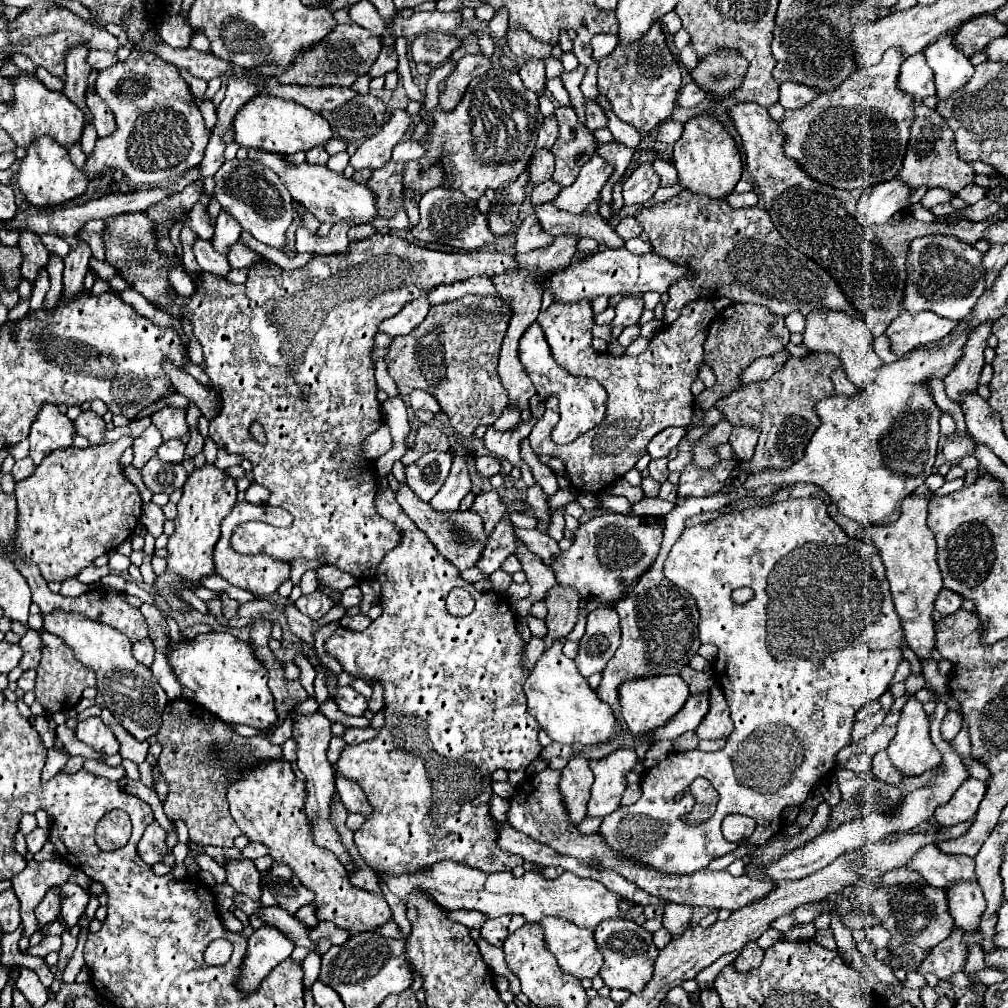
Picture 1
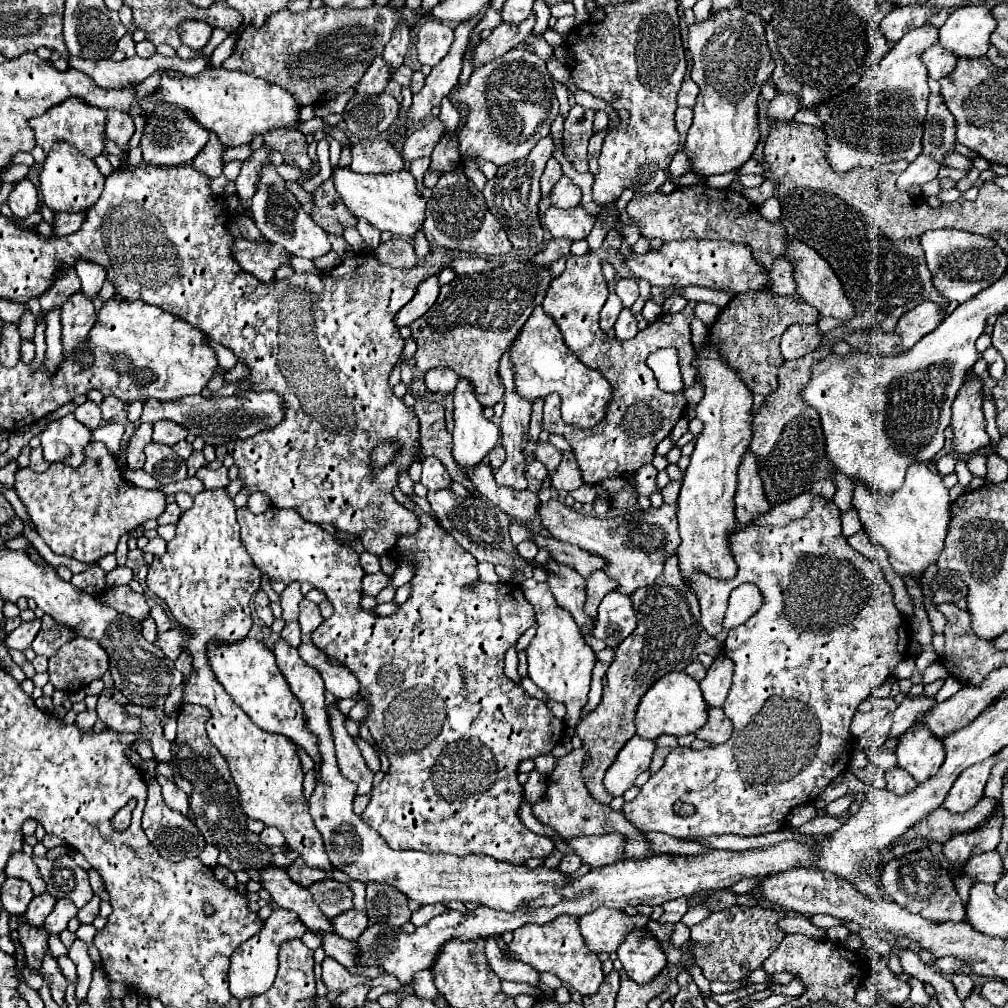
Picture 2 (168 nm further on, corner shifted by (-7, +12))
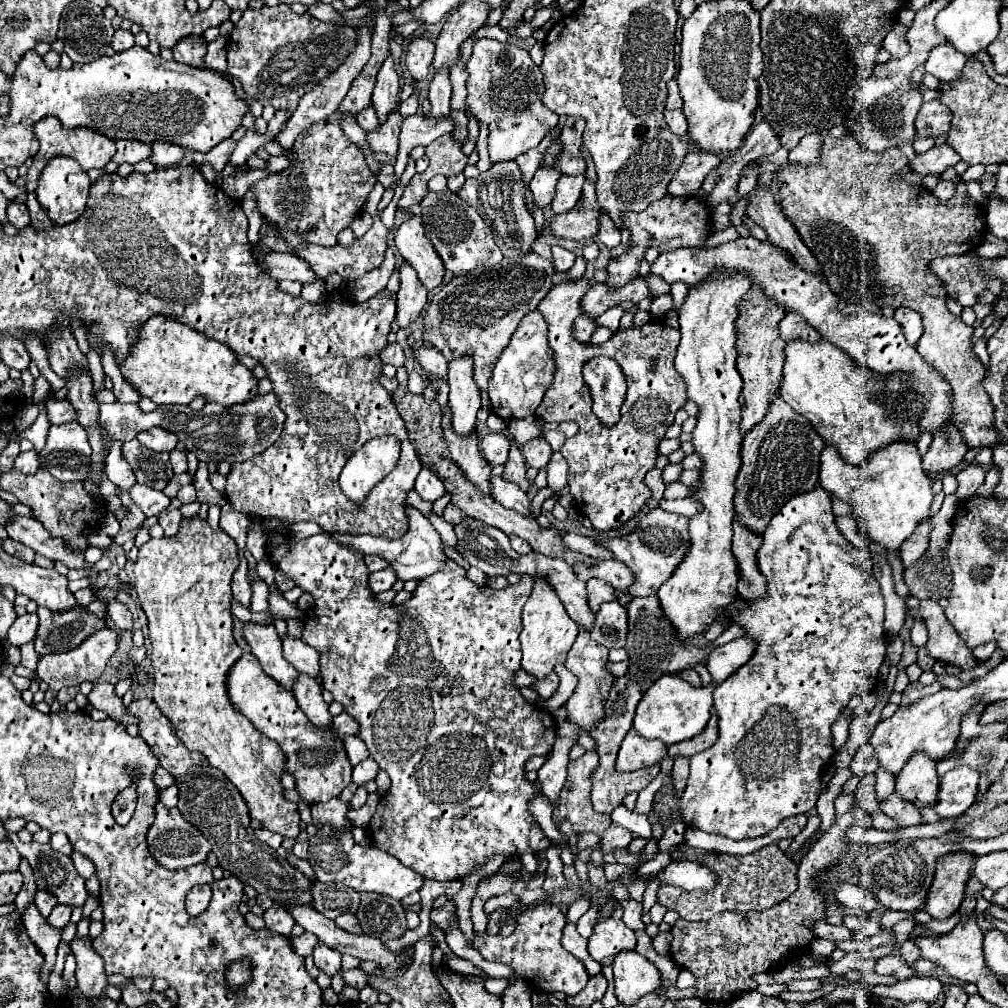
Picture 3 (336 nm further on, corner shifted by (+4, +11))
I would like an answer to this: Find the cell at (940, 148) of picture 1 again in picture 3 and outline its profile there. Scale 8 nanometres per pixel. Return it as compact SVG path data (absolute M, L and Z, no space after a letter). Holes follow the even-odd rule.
M939 100L923 102L917 118L915 118L915 130L919 138L937 138L941 134L947 134L951 126L951 110L941 104Z

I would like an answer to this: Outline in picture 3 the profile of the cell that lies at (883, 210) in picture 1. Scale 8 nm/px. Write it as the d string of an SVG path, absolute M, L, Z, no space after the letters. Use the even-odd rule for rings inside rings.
M933 146L931 150L917 154L917 158L911 162L911 170L919 176L929 176L929 174L943 174L947 168L955 166L961 160L961 156L949 146Z

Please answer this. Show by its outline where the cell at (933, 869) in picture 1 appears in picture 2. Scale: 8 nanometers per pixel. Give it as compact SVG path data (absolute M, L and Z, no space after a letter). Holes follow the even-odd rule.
M988 851L988 853L978 853L972 855L966 865L964 865L964 873L968 877L972 877L974 881L984 881L984 883L996 883L996 879L1000 879L1000 871L1002 871L1002 859L998 855L998 851Z

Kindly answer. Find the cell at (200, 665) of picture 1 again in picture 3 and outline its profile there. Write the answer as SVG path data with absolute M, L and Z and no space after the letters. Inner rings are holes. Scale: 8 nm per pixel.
M243 654L233 666L227 690L235 710L245 714L255 724L255 728L259 728L259 732L279 744L285 754L285 772L295 778L295 790L305 802L327 802L339 796L341 790L351 784L353 766L347 758L343 740L333 730L311 724L309 718L297 708L293 694L273 678L265 676L253 654Z

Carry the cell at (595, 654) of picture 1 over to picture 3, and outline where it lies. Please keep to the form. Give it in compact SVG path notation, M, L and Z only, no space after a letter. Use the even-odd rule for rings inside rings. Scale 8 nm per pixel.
M617 600L601 604L591 638L597 644L607 646L609 650L625 646L625 642L627 642L627 610L621 608L621 604L617 604Z

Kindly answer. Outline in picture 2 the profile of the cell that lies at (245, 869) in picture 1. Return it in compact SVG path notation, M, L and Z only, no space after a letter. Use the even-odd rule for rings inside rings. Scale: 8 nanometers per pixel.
M272 865L264 867L260 869L260 879L262 879L262 887L270 893L276 905L294 911L310 931L332 931L330 919L320 913L310 891L288 879L286 869Z

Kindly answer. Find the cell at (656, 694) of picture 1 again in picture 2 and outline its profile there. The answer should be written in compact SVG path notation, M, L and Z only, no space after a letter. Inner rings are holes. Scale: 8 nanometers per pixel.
M670 671L642 695L636 707L636 735L642 739L656 739L662 733L674 733L674 737L694 733L706 723L706 713L708 707L702 699L698 681L682 671Z

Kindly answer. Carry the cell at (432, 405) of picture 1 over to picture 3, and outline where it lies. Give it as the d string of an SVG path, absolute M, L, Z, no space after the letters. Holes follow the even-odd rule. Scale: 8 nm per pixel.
M423 344L417 350L413 350L413 354L425 372L429 372L435 378L445 378L447 360L433 344Z

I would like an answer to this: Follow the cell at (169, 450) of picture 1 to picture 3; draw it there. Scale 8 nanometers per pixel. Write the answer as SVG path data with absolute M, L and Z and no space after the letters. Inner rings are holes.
M171 450L171 464L173 464L173 472L175 474L183 474L187 470L187 456L185 456L185 452Z

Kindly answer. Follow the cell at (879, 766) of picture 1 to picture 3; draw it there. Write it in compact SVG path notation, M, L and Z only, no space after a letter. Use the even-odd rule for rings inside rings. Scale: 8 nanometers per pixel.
M893 792L887 802L881 804L881 810L893 818L897 822L897 826L907 828L907 826L919 826L925 824L921 812L917 808L913 808L913 804L909 804L907 800L901 800L901 796L897 796L897 792Z

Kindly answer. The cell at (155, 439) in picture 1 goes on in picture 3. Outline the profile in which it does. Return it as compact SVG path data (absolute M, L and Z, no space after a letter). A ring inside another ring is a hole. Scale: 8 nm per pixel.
M113 442L111 444L111 452L107 454L105 462L107 462L105 474L117 488L129 490L135 484L133 470L129 470L129 464L125 464L125 460L121 456L121 442Z

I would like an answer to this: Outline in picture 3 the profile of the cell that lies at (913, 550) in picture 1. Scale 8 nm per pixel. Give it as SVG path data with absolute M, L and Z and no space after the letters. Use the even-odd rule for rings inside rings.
M897 440L895 444L883 446L867 460L863 466L853 466L841 458L837 448L825 446L821 450L819 484L833 496L853 504L857 518L861 518L873 542L883 544L885 550L897 550L913 534L921 518L929 514L933 502L931 480L921 468L921 454L913 440Z

